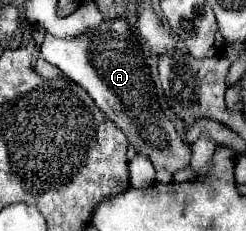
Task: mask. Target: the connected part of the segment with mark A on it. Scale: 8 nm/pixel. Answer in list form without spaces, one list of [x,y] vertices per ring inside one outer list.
[[[127,19],[105,21],[83,35],[67,39],[45,35],[39,53],[45,61],[61,69],[63,75],[81,85],[93,97],[95,105],[125,133],[129,145],[133,145],[137,153],[149,155],[155,167],[163,167],[169,173],[189,167],[191,145],[177,137],[173,123],[169,123],[167,115],[161,111],[149,65]]]

